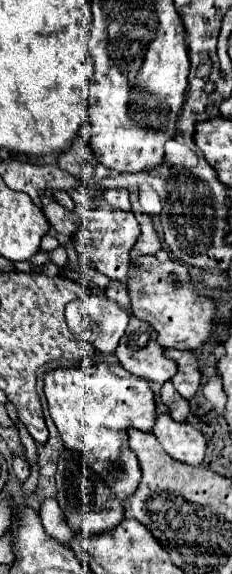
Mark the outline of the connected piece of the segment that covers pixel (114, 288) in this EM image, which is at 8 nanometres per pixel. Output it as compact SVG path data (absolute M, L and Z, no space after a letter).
M111 280L109 286L107 286L107 290L105 290L105 294L107 294L109 298L117 300L125 310L131 308L131 304L129 304L129 296L127 296L127 286L125 286L123 282L119 282L119 280Z

